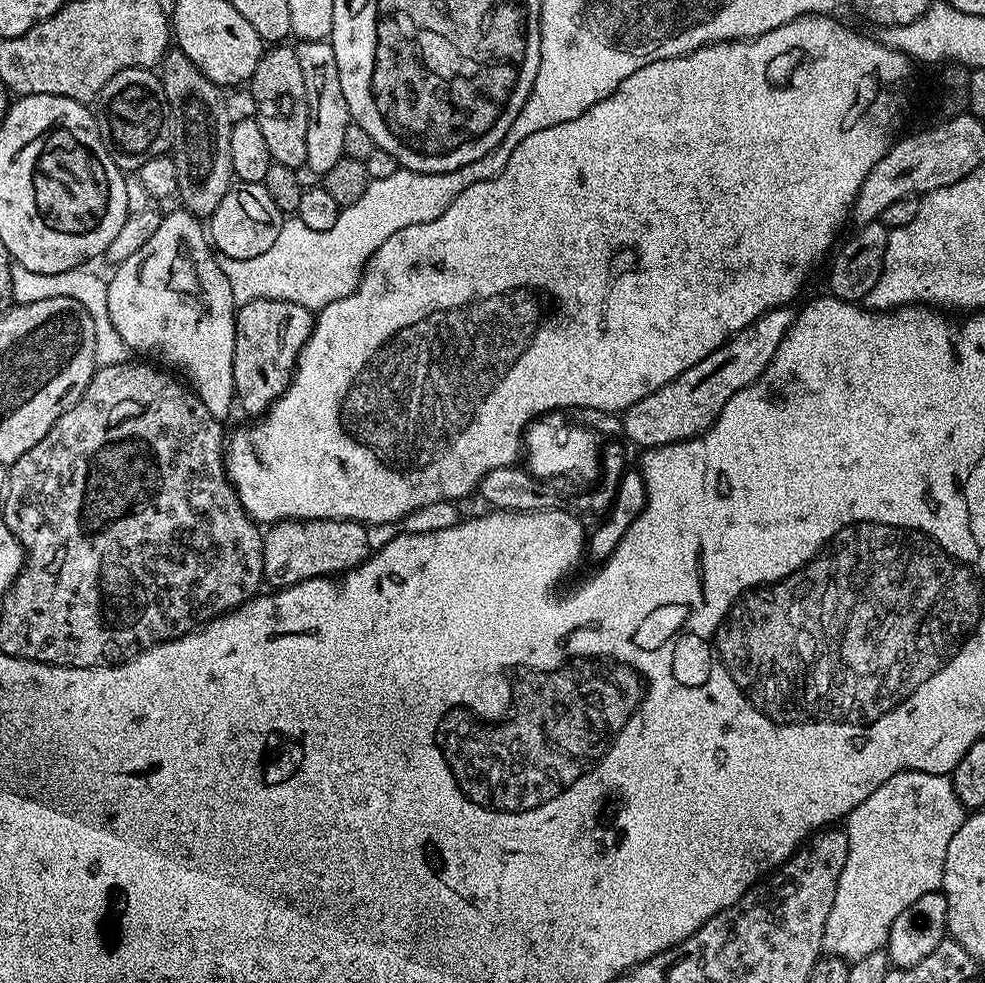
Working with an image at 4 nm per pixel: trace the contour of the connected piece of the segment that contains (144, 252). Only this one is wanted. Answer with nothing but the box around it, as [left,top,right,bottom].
[106,211,238,422]

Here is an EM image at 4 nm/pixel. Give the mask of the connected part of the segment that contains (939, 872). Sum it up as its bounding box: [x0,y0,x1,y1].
[820,771,966,962]

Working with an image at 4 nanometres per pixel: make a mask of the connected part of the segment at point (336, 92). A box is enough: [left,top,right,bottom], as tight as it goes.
[295,40,352,178]

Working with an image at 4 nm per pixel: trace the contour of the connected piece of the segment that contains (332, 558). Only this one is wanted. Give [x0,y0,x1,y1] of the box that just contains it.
[263,520,370,590]

